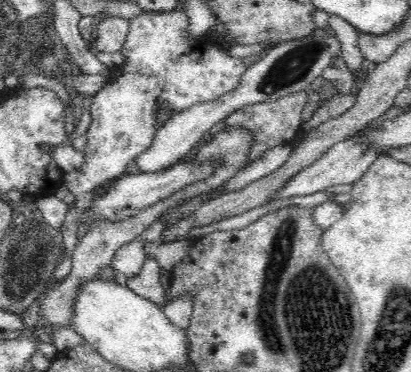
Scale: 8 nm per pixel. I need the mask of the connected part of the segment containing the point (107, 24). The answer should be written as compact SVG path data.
M110 17L101 20L96 29L97 49L101 53L117 53L125 45L129 34L130 19Z

